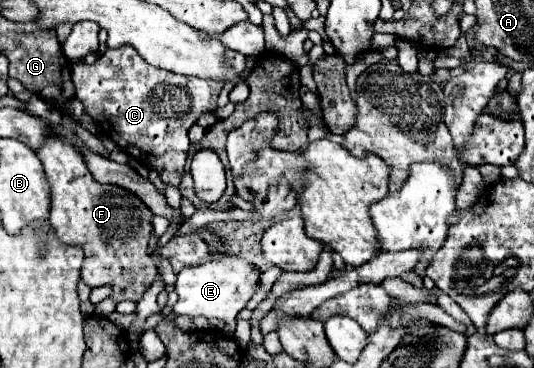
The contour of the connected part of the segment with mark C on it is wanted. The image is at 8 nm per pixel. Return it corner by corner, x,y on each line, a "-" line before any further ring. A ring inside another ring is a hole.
133,46
109,48
91,66
75,64
71,76
77,98
101,130
137,162
155,170
167,186
179,188
189,150
187,132
201,114
217,108
223,82
153,68

